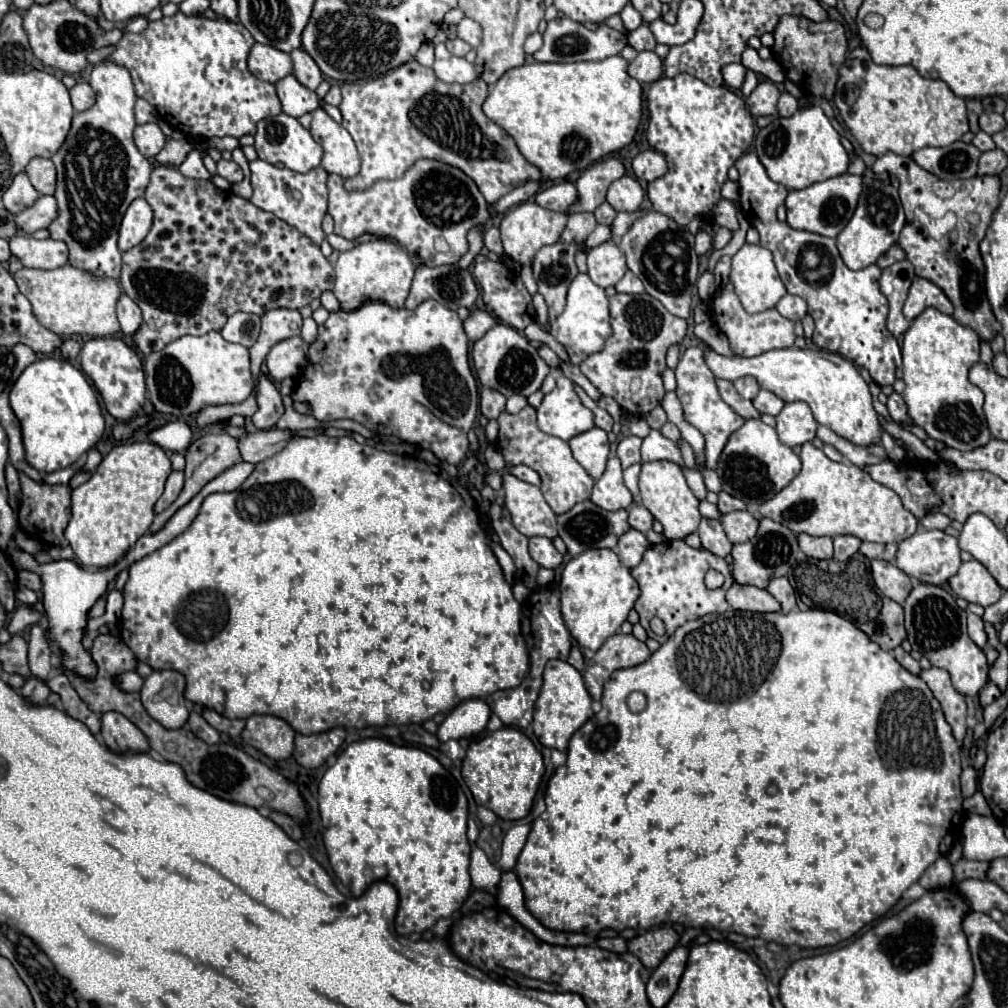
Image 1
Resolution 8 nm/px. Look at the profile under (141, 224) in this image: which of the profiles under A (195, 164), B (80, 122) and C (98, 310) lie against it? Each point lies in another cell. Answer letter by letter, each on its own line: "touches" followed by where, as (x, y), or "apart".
A: apart
B: touches (121, 222)
C: apart

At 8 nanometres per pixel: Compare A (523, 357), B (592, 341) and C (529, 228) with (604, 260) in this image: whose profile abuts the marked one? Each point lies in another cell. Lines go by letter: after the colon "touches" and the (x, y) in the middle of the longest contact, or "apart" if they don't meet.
A: apart
B: touches (595, 282)
C: apart

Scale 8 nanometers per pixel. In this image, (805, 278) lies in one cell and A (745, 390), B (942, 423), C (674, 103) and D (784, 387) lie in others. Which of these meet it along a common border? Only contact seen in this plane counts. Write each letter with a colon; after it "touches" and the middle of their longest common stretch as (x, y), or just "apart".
A: apart
B: touches (901, 353)
C: touches (741, 156)
D: touches (840, 356)

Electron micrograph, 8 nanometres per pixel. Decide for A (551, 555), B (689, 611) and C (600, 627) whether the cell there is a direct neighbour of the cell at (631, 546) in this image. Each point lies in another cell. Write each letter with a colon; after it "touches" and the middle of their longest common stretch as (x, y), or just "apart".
A: apart
B: touches (640, 559)
C: touches (620, 560)

